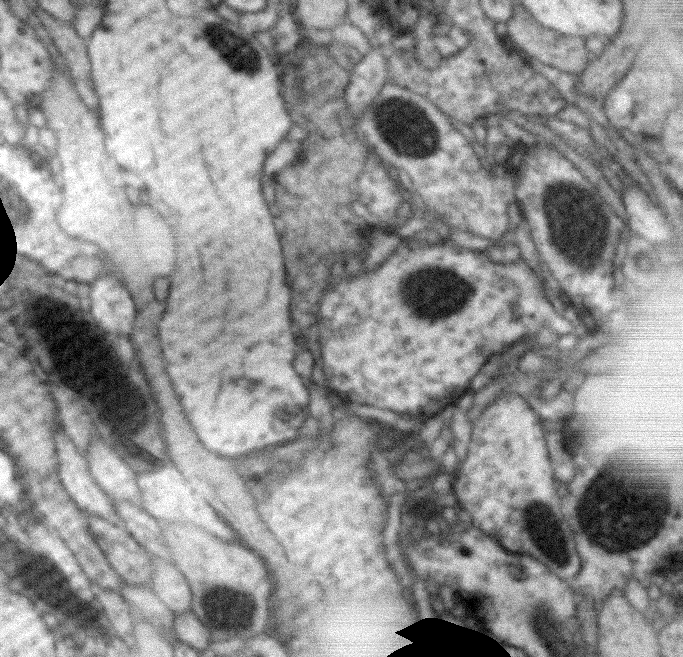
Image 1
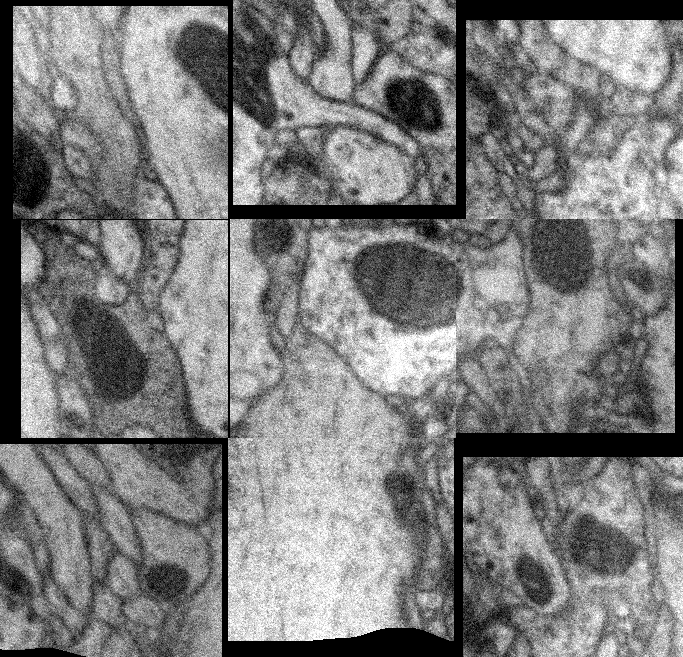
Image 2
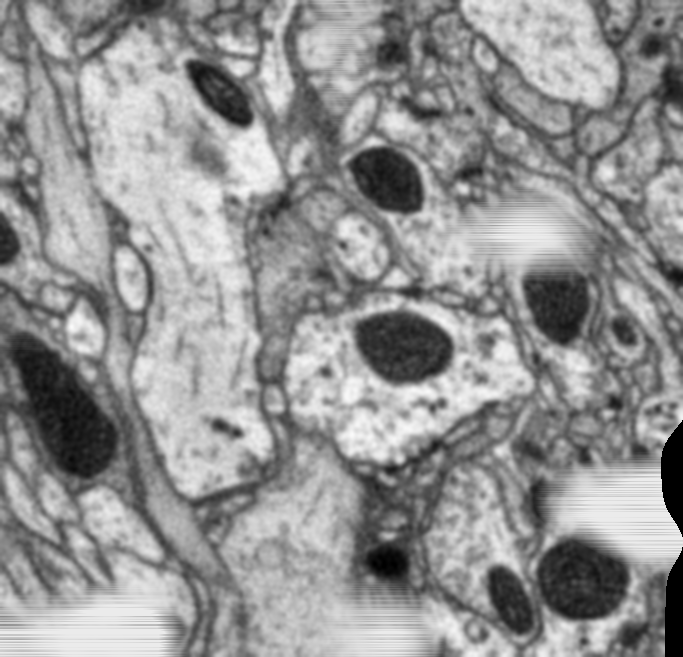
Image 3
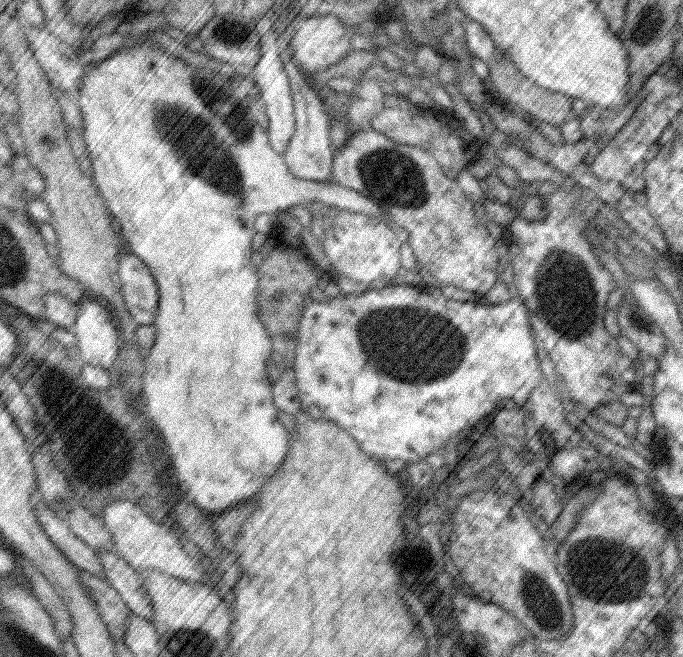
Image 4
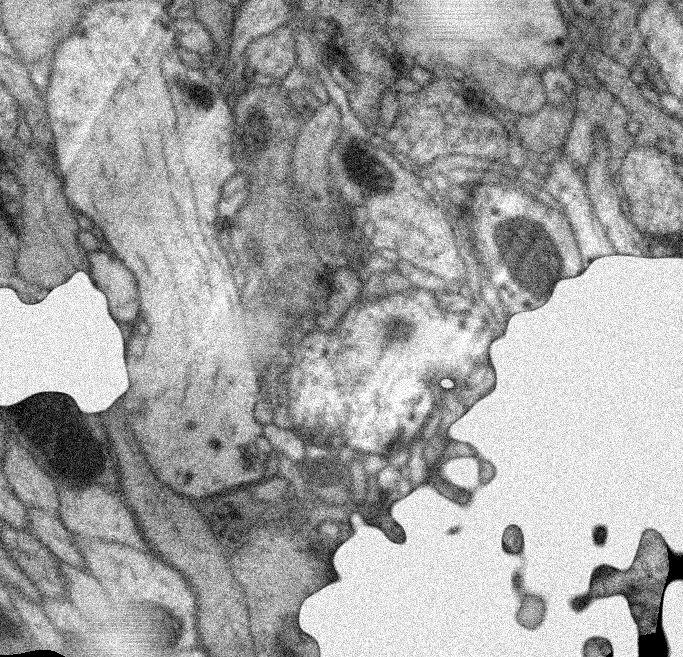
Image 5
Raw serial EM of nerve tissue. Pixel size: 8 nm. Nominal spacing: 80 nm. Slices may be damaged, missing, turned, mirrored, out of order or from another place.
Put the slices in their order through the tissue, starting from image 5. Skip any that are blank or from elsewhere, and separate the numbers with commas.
5, 1, 3, 4, 2

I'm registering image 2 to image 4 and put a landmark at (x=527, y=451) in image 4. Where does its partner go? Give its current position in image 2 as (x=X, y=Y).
(x=511, y=394)

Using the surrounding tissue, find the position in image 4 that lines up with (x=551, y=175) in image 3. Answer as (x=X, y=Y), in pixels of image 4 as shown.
(x=552, y=164)

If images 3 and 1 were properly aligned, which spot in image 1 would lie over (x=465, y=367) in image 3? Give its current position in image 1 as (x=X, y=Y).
(x=494, y=310)

